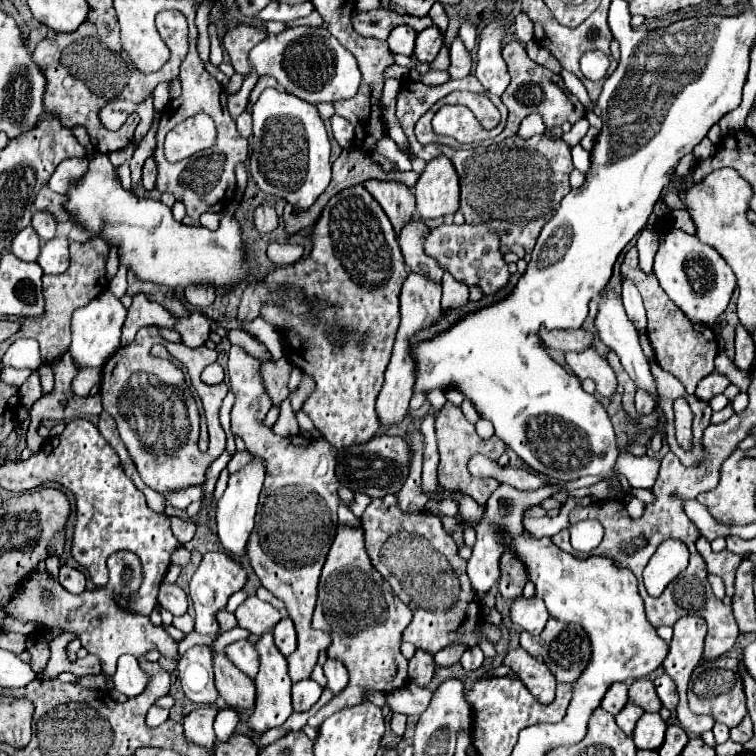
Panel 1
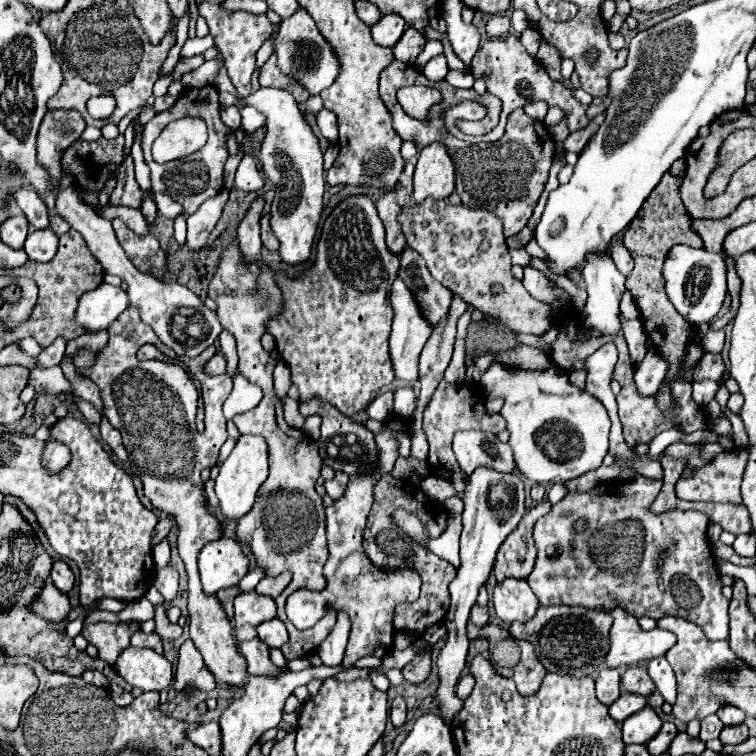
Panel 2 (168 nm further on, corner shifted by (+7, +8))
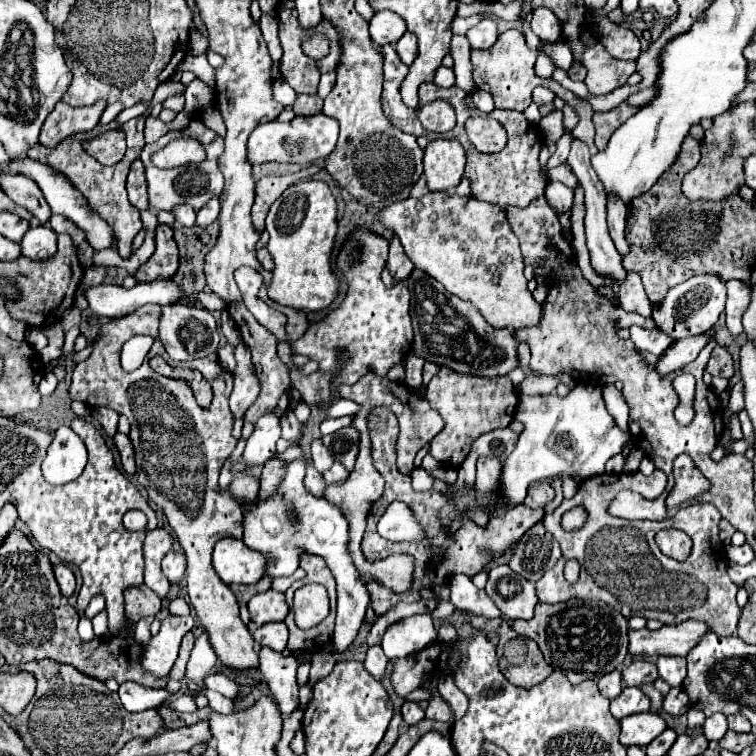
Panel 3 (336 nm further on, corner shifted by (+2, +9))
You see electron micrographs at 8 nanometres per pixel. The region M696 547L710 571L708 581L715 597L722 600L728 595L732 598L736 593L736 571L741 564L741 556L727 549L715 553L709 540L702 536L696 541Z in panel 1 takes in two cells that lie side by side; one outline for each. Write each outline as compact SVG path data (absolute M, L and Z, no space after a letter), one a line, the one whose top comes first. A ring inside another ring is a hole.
M702 536L696 541L696 547L701 557L703 557L710 574L715 574L723 578L726 587L726 595L732 598L736 593L736 571L741 564L741 556L727 549L715 553L715 551L711 549L709 540Z
M710 574L708 576L708 581L712 587L713 594L717 599L722 600L726 596L726 587L721 576Z

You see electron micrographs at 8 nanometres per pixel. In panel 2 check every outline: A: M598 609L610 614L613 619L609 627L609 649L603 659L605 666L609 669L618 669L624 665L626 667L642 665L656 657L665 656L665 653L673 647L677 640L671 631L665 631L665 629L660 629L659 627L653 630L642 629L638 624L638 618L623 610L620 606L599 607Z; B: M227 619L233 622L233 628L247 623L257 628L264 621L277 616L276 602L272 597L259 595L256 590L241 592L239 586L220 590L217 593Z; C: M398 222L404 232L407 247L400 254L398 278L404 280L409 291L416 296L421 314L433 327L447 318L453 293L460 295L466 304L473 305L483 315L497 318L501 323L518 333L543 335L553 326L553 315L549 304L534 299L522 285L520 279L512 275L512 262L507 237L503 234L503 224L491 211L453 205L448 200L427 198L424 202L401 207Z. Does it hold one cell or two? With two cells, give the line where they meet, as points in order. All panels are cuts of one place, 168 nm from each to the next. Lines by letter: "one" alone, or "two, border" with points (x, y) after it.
A: one
B: two, border (241, 592), (233, 600), (232, 620)
C: two, border (407, 247), (409, 246), (419, 255), (431, 272), (431, 275), (452, 294)

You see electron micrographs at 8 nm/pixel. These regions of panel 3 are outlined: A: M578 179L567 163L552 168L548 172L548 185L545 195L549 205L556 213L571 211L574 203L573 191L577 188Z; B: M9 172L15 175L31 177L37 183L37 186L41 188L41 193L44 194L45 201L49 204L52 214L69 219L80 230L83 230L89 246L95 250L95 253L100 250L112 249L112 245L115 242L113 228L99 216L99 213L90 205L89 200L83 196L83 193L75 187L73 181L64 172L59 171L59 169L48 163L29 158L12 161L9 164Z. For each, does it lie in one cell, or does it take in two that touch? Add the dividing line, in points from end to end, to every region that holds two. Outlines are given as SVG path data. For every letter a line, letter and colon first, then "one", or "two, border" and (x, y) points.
A: two, border (548, 181), (561, 181), (573, 190)
B: one

